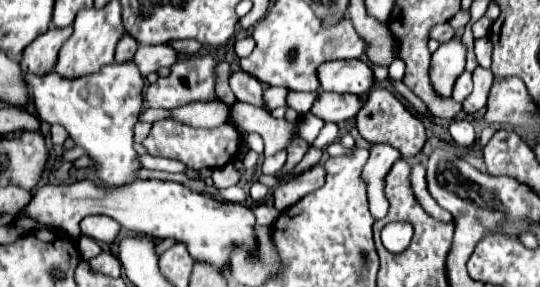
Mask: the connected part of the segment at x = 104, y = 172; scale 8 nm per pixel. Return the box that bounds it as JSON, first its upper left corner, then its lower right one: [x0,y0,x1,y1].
[22,62,144,188]

